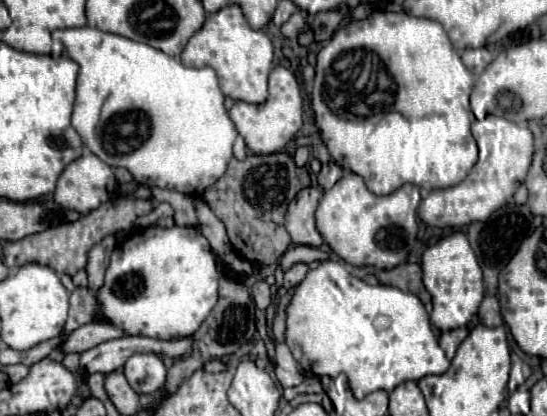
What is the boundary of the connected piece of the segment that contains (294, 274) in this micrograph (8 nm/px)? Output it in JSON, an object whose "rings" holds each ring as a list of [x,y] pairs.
{"rings":[[[295,263],[291,269],[285,271],[285,287],[295,287],[297,283],[301,283],[301,279],[307,273],[307,265],[305,263]]]}

